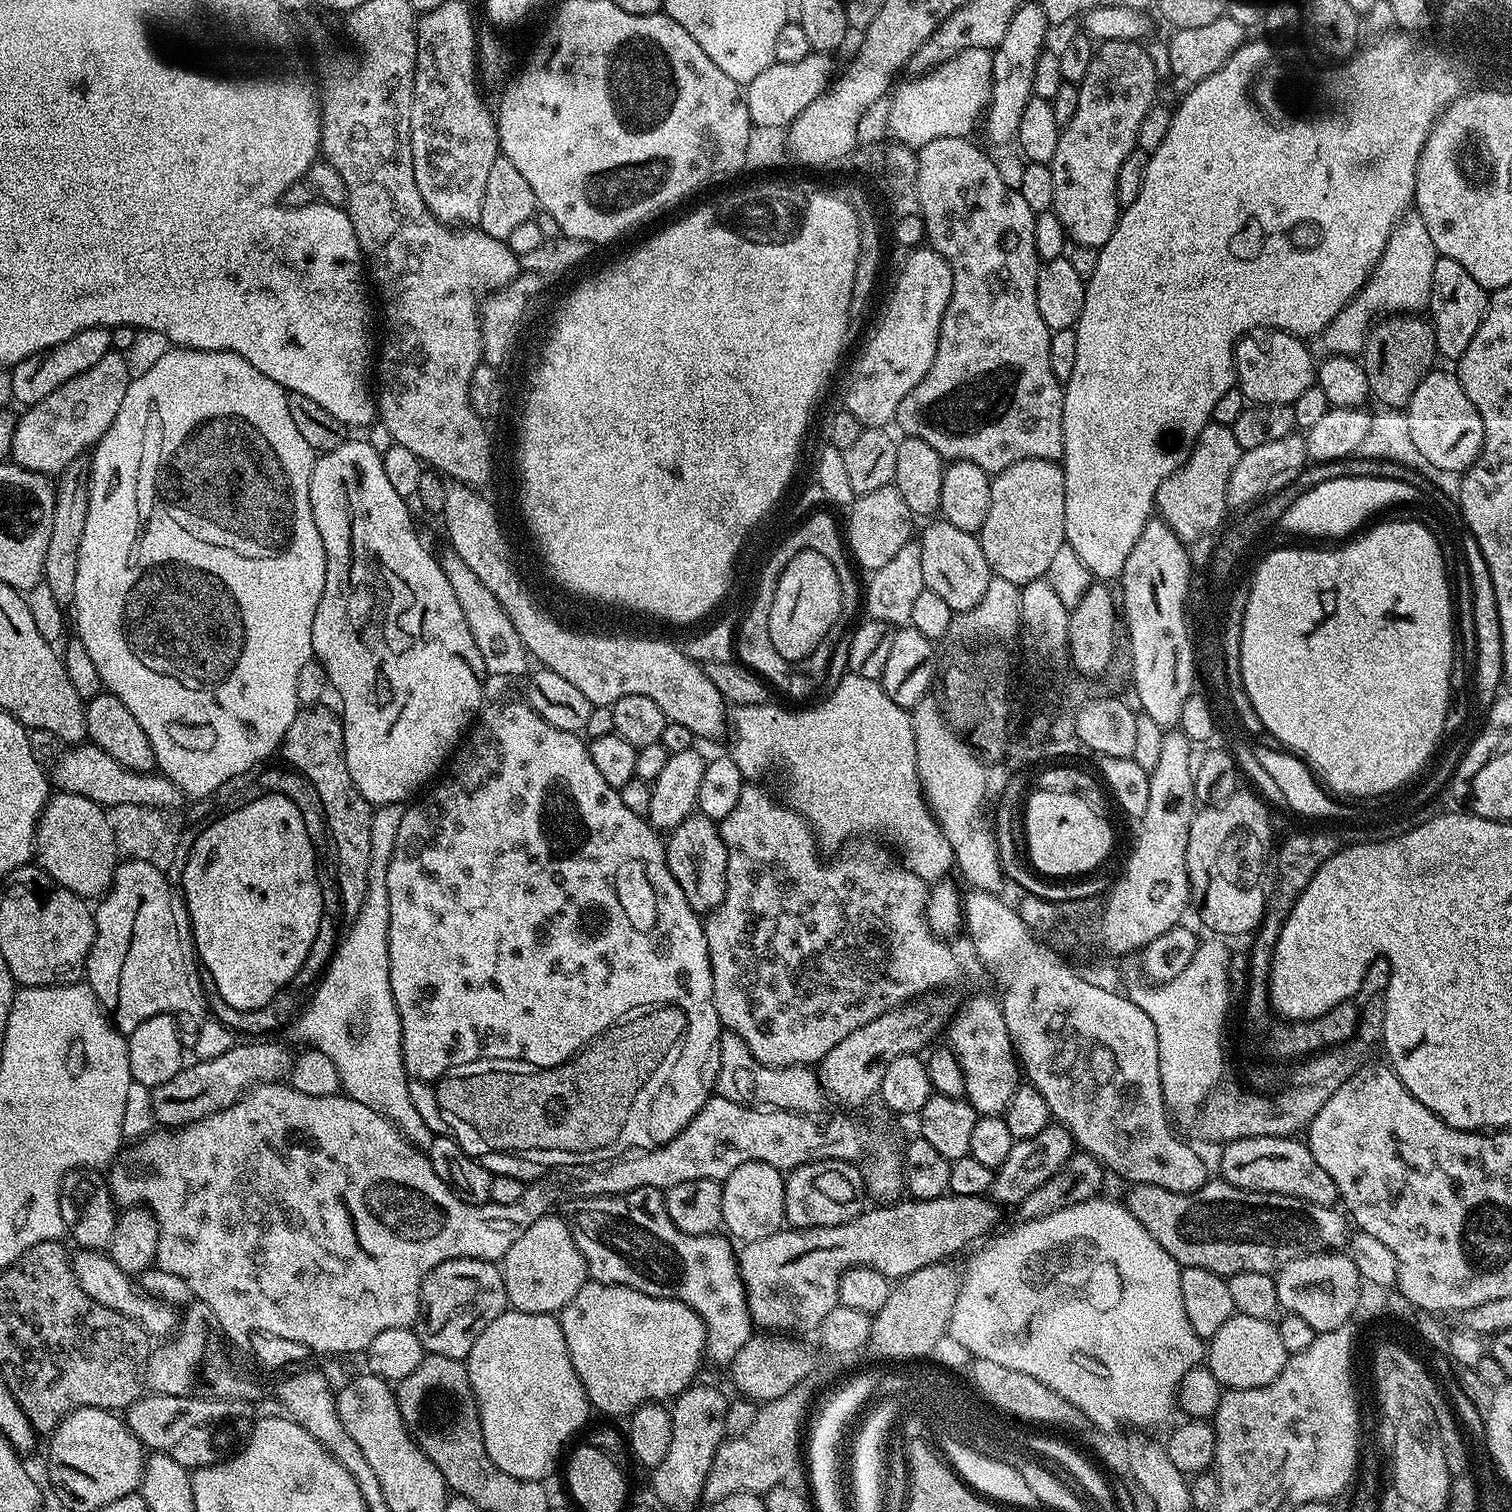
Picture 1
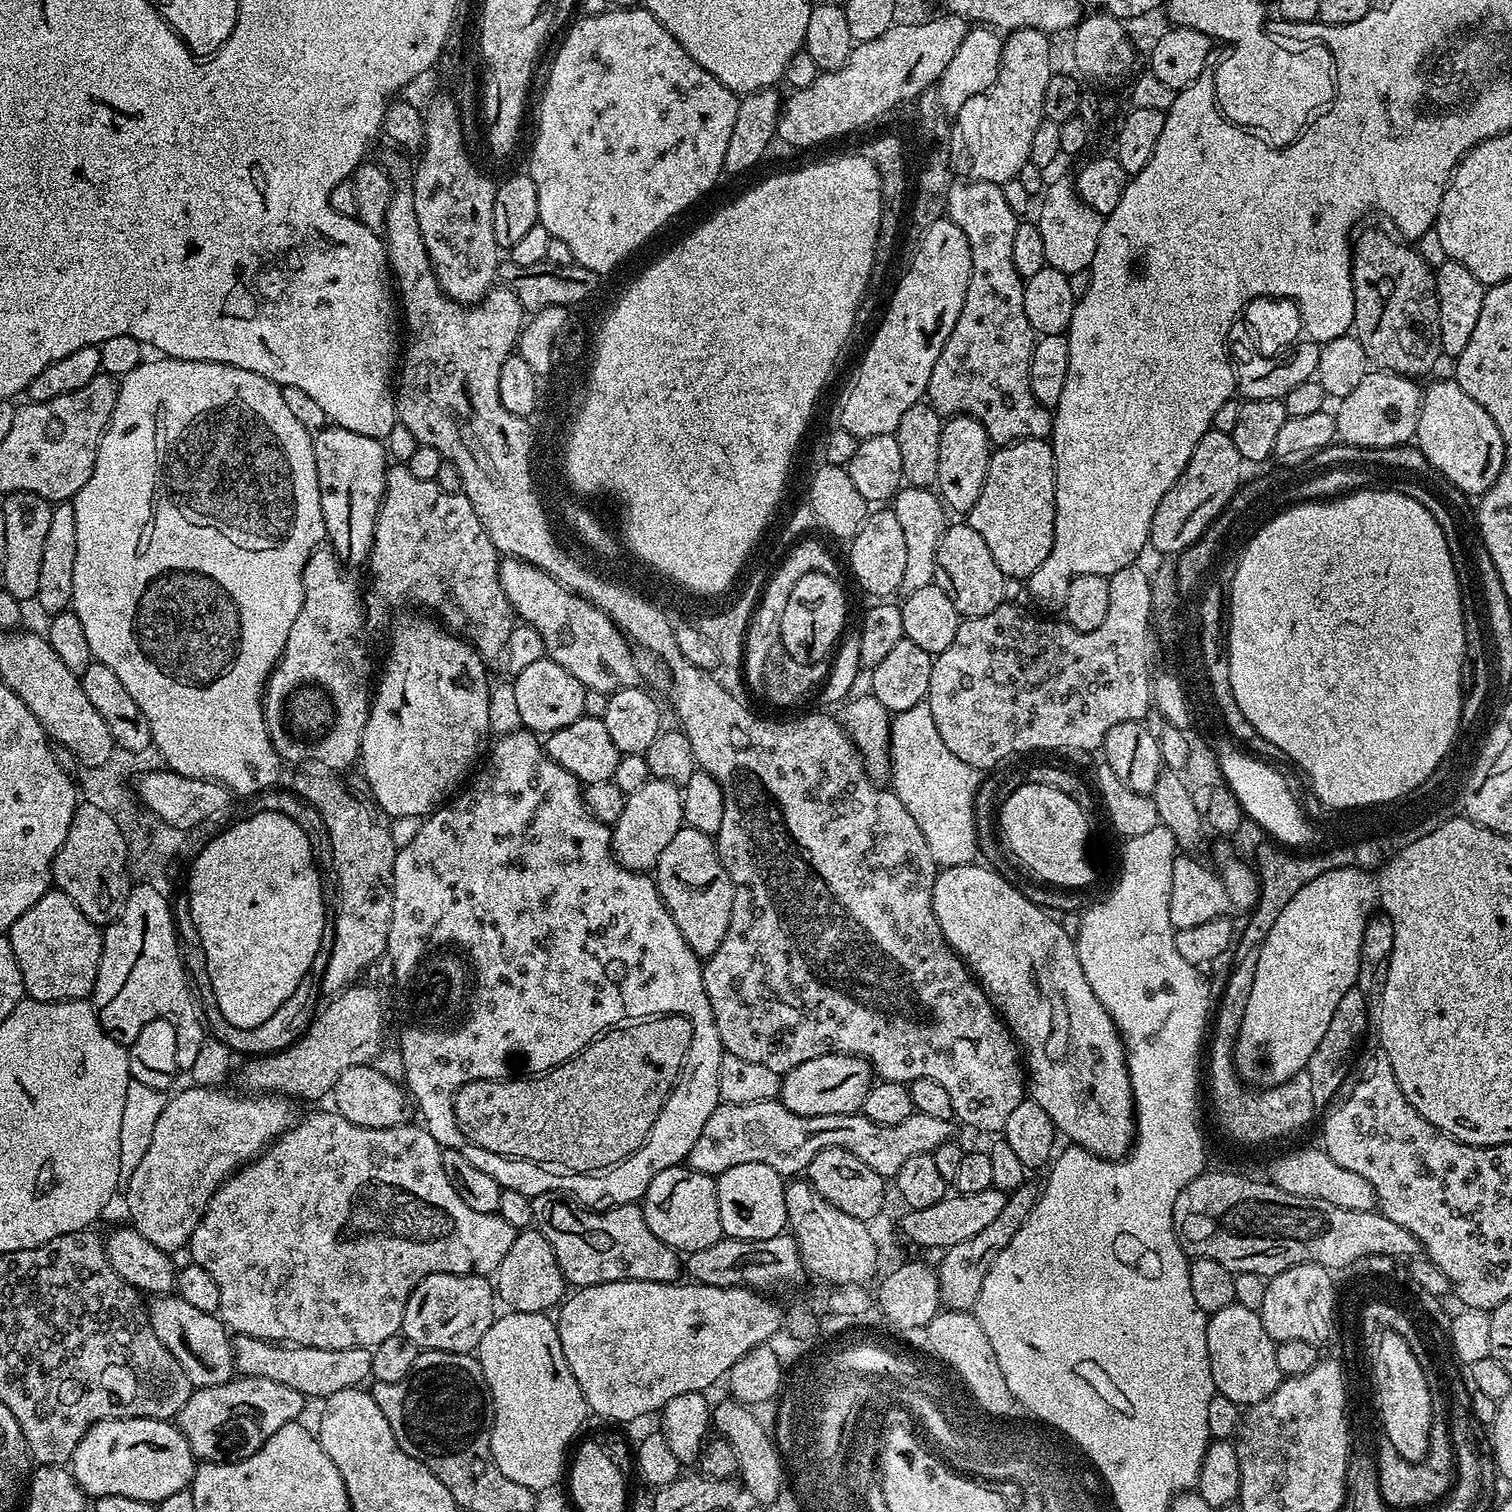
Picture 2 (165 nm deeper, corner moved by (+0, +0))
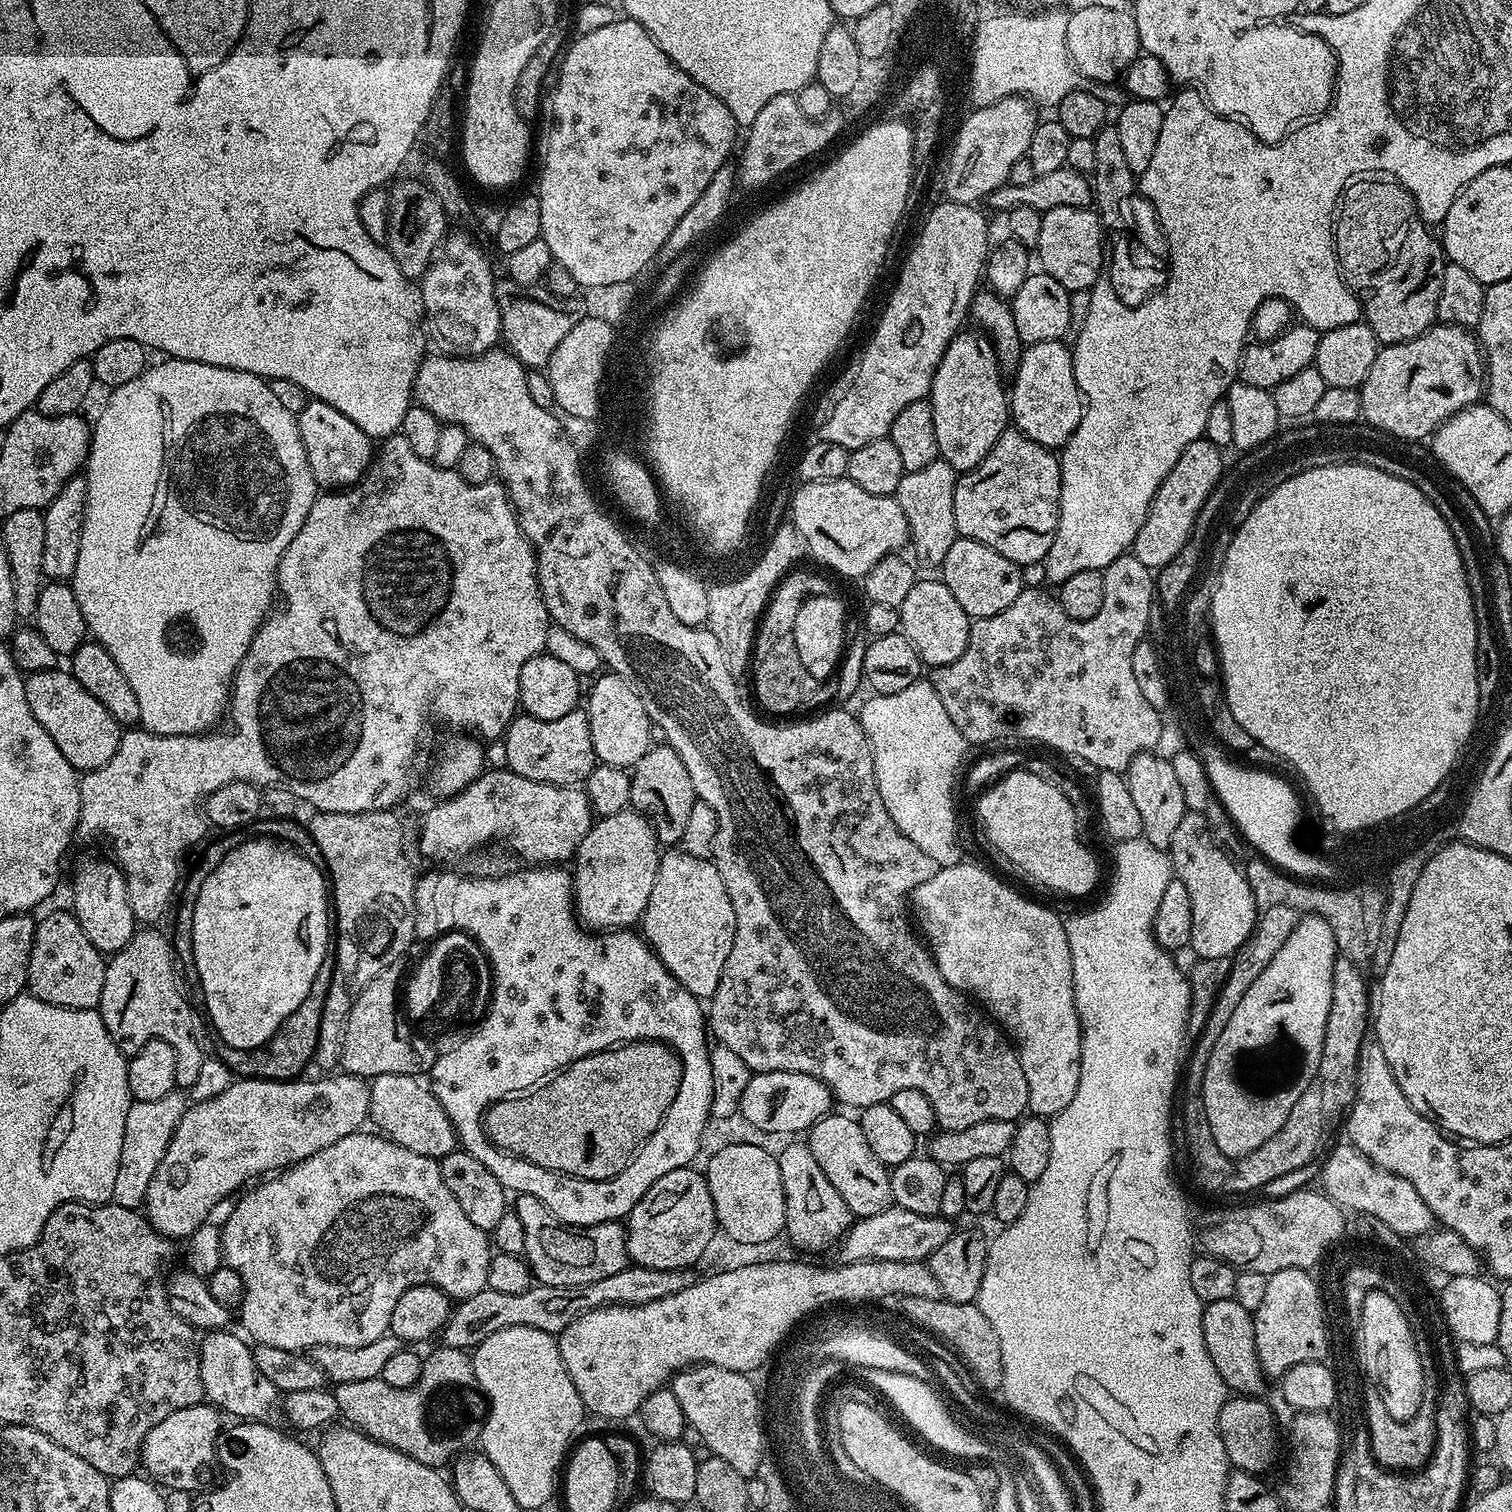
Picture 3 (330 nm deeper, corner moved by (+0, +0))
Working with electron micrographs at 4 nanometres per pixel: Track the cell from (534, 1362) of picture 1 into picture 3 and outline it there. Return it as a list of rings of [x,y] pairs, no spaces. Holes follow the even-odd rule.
[[[510,1326],[490,1334],[471,1357],[480,1391],[486,1397],[479,1447],[510,1486],[520,1509],[543,1509],[557,1495],[562,1469],[574,1444],[572,1435],[586,1417],[582,1398],[566,1374],[560,1341],[553,1333],[537,1328]]]

